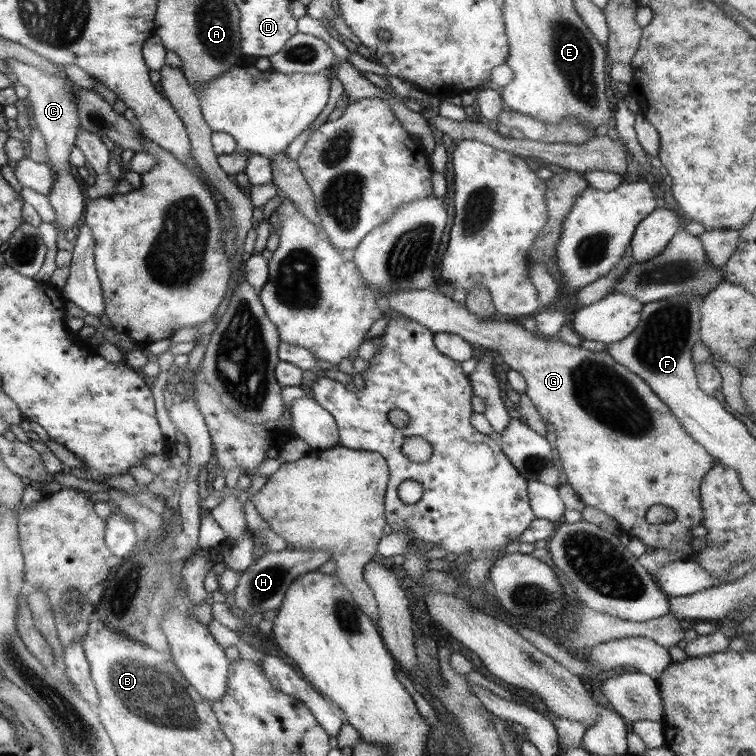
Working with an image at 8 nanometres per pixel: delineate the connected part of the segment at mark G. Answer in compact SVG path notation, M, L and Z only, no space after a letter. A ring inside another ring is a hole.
M433 289L395 290L385 294L385 297L389 307L432 333L446 333L448 336L456 334L472 346L496 350L503 356L505 364L524 378L524 393L541 419L555 429L555 450L567 477L566 484L569 484L584 506L597 508L599 512L611 516L619 524L621 532L635 536L644 546L680 555L683 560L693 561L696 558L698 552L692 550L690 543L694 537L689 530L701 525L699 488L703 476L716 463L683 431L667 406L653 394L642 378L615 362L604 350L590 351L559 340L541 339L514 322L479 319L465 305ZM653 504L671 508L675 519L660 525L647 523L645 512Z

